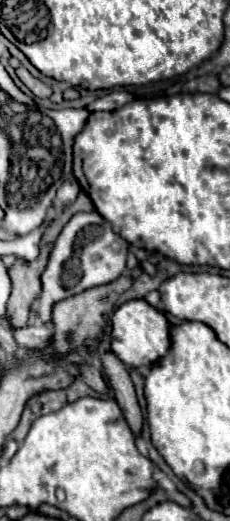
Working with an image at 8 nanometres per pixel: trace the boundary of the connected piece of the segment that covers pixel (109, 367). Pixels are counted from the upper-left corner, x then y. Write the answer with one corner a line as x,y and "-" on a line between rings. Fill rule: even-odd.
102,354
100,356
108,382
114,390
114,398
122,408
122,414
130,426
130,430
136,434
136,438
140,438
142,426
144,426
144,418
142,418
142,410
138,406
138,398
132,386
132,380
124,368
124,364
114,356
114,354

